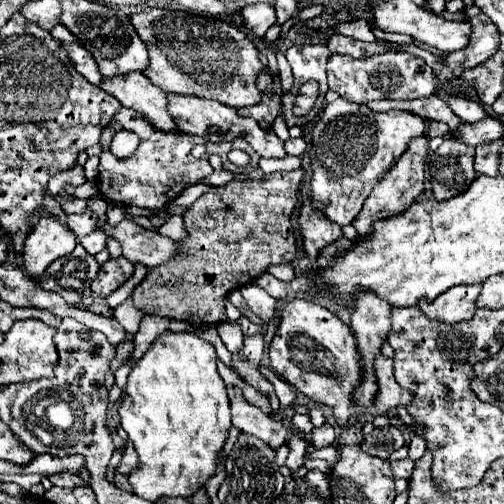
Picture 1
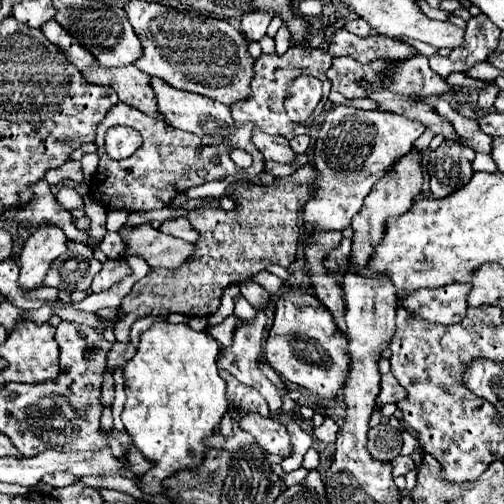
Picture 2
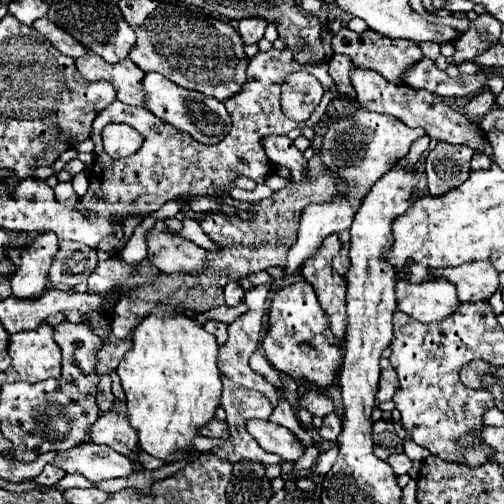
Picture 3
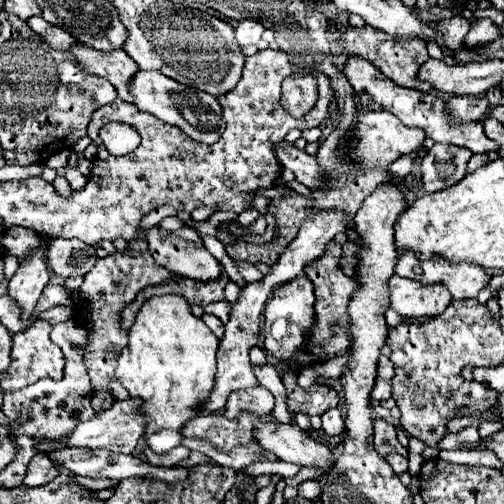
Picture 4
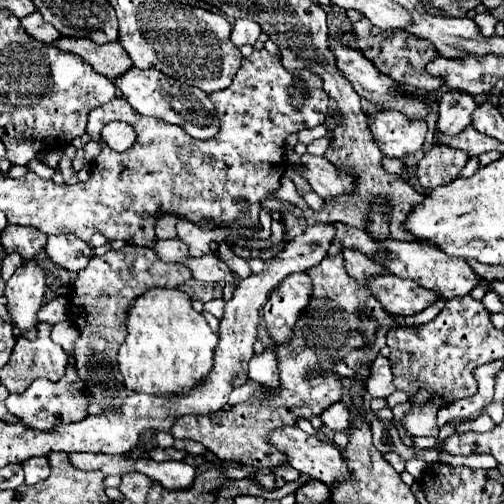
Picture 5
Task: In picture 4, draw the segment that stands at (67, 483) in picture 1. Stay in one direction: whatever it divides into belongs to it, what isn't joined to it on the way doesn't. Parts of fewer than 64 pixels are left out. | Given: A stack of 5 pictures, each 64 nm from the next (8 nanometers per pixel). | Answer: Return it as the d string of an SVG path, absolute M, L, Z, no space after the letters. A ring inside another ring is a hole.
M36 454L28 465L23 484L26 486L44 486L58 476L58 468L50 462L48 455Z

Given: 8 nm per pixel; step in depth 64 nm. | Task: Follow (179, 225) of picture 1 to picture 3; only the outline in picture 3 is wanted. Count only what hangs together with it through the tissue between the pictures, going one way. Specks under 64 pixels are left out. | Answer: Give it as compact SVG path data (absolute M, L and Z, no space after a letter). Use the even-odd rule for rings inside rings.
M184 218L182 224L184 224L184 226L182 226L178 232L174 232L174 234L180 234L180 236L184 236L186 240L192 240L194 244L202 246L202 248L208 250L208 252L220 252L220 248L202 232L202 228L200 228L200 224L198 224L196 220Z

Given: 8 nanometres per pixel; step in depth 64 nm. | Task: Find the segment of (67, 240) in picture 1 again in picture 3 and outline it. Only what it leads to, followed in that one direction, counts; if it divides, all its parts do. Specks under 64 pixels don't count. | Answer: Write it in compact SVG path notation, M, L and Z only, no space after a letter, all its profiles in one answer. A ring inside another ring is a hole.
M44 232L32 238L28 248L22 250L18 272L10 280L12 294L22 300L38 296L46 288L48 268L56 252L58 252L58 236L54 232Z

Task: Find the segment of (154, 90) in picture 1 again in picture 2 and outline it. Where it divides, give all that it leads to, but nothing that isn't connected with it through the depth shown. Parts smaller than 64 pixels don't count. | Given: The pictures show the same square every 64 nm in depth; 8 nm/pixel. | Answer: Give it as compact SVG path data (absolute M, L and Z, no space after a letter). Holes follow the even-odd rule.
M94 64L84 72L84 78L92 84L114 88L120 102L138 108L152 118L160 118L160 112L156 112L156 96L152 96L150 76L140 72L136 66L100 68Z

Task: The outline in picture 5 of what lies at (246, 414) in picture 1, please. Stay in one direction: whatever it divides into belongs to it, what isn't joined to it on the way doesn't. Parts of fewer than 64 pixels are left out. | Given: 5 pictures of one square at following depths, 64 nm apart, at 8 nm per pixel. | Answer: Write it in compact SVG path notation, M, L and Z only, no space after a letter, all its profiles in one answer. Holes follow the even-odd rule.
M284 426L284 428L272 430L272 436L268 436L268 442L288 456L288 464L292 468L296 468L298 472L308 474L310 478L316 478L316 480L320 480L324 484L330 484L330 486L348 478L348 466L344 462L344 456L340 454L340 448L330 444L330 442L322 442L314 436L308 436L298 426Z

